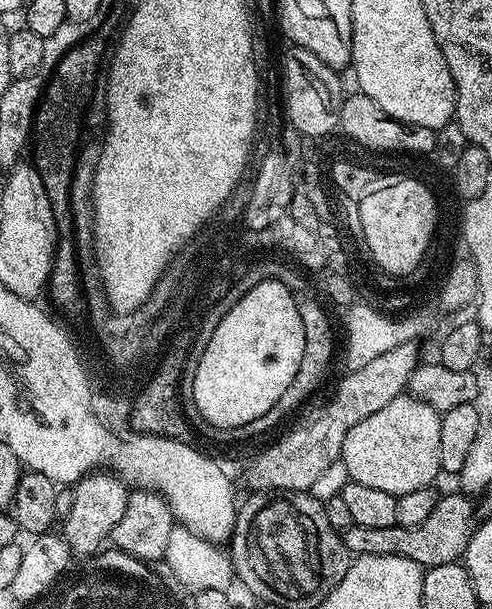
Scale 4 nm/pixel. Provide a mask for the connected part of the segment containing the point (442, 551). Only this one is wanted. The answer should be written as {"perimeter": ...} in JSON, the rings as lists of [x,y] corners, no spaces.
{"perimeter":[[[459,493],[439,498],[430,512],[428,519],[421,525],[405,528],[398,524],[369,528],[353,524],[342,531],[344,549],[353,556],[358,555],[399,555],[411,559],[424,568],[440,566],[458,561],[467,550],[468,541],[474,534],[475,518],[474,502],[468,495]]]}

